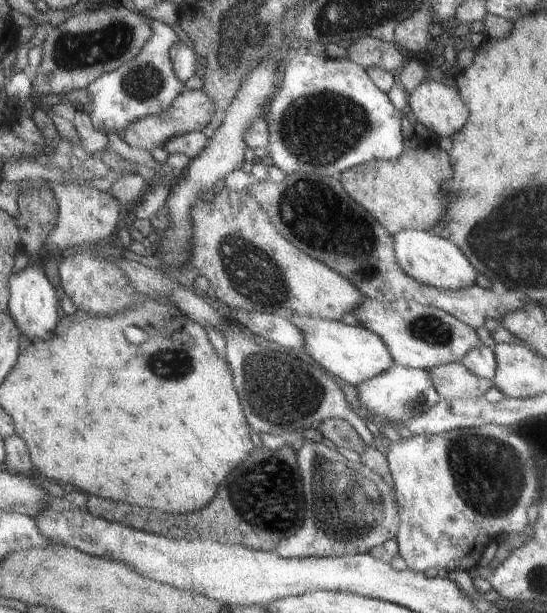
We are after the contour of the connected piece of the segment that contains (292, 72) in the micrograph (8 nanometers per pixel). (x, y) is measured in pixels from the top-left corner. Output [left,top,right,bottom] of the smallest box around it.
[266,53,406,177]

